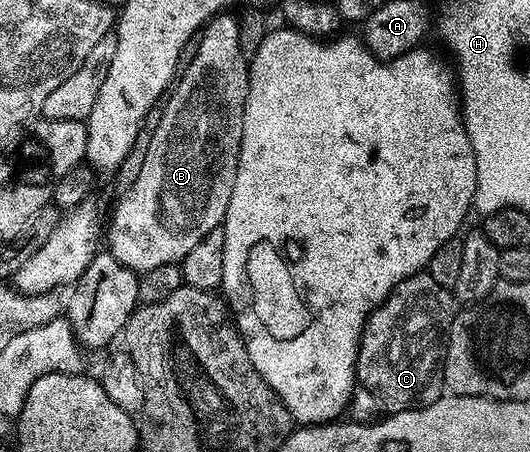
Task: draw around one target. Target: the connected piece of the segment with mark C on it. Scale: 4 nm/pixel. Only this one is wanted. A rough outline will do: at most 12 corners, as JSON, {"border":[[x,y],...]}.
{"border":[[425,271],[366,319],[356,380],[387,413],[444,394],[456,297]]}

